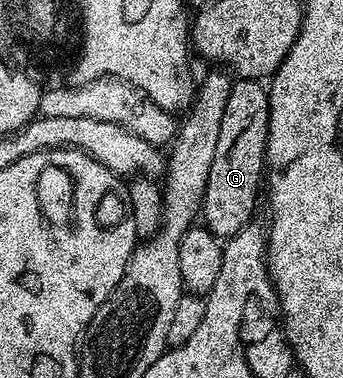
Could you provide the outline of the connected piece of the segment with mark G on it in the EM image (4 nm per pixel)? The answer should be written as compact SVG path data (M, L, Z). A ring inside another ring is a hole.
M236 78L230 88L230 100L226 100L226 113L222 116L222 128L218 128L218 148L214 148L214 160L210 164L210 172L204 189L204 200L202 203L202 222L211 234L215 234L221 240L233 238L233 236L253 221L252 213L256 210L256 197L262 194L262 179L265 177L264 150L268 147L268 92L263 81L255 78Z

